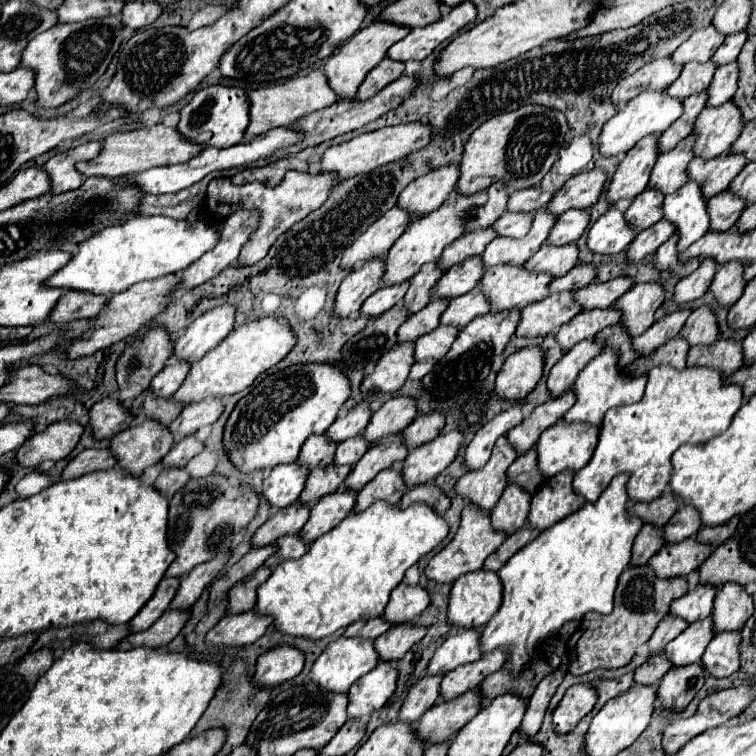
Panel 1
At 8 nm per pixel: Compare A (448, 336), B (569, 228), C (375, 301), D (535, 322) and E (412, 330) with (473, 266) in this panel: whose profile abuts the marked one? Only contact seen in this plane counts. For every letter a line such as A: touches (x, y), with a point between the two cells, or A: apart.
A: apart
B: apart
C: apart
D: apart
E: touches (441, 298)

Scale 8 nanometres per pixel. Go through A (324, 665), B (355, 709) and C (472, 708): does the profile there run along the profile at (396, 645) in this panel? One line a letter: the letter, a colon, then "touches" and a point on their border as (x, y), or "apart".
A: touches (376, 649)
B: touches (388, 660)
C: apart

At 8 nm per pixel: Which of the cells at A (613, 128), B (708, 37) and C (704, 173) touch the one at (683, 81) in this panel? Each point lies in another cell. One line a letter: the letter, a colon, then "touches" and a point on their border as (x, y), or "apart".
A: touches (673, 96)
B: touches (697, 61)
C: apart

